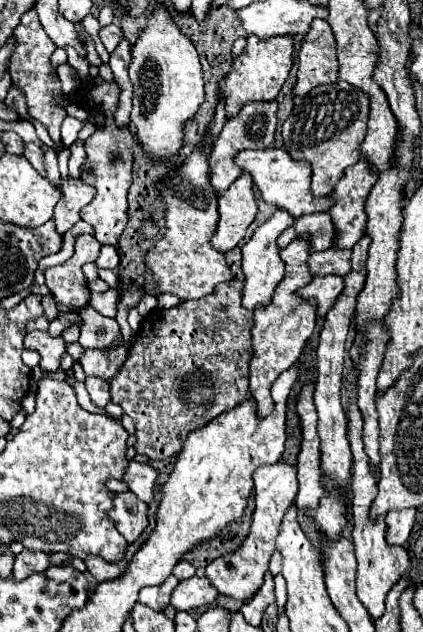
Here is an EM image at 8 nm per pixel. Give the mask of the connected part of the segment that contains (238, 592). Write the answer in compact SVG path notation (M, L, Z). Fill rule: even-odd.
M285 462L265 464L259 470L255 470L253 478L255 478L257 508L253 512L251 532L249 532L247 540L241 544L241 548L237 552L225 554L225 556L213 560L205 570L205 576L219 590L219 594L231 596L235 600L249 600L261 588L263 574L269 568L269 558L275 552L275 534L279 534L281 520L283 520L289 504L297 496L297 474L295 474L295 466L291 466L291 464L285 464Z

